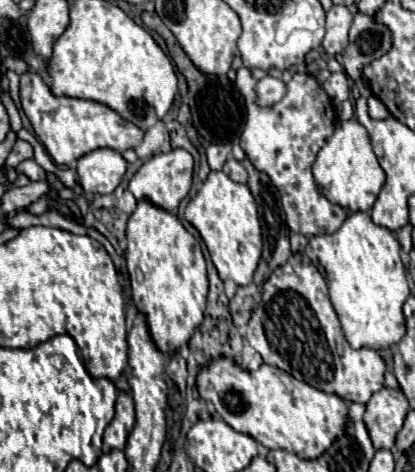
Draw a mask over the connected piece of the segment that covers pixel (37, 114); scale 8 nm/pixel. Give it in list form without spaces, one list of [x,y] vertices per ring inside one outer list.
[[[32,72],[20,76],[20,100],[22,110],[26,112],[38,140],[44,144],[52,160],[60,166],[68,166],[96,148],[112,148],[116,152],[136,148],[144,138],[142,128],[124,120],[118,112],[114,112],[106,104],[82,98],[54,96],[50,88],[44,84],[44,80]]]

